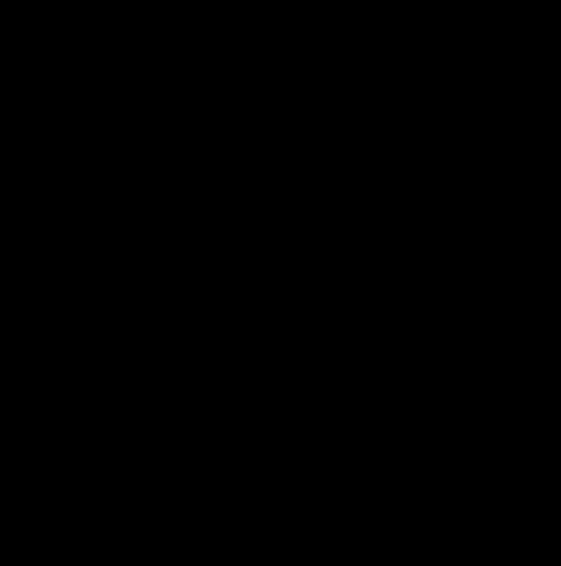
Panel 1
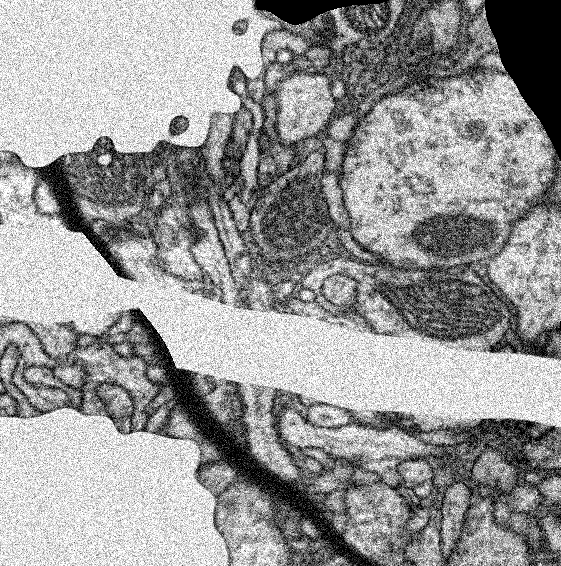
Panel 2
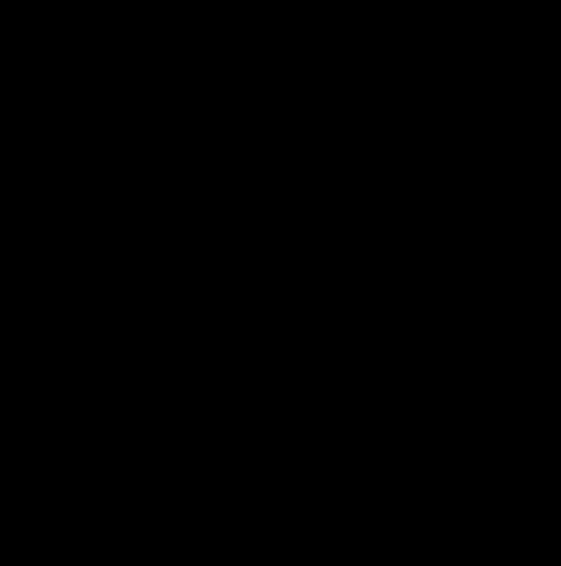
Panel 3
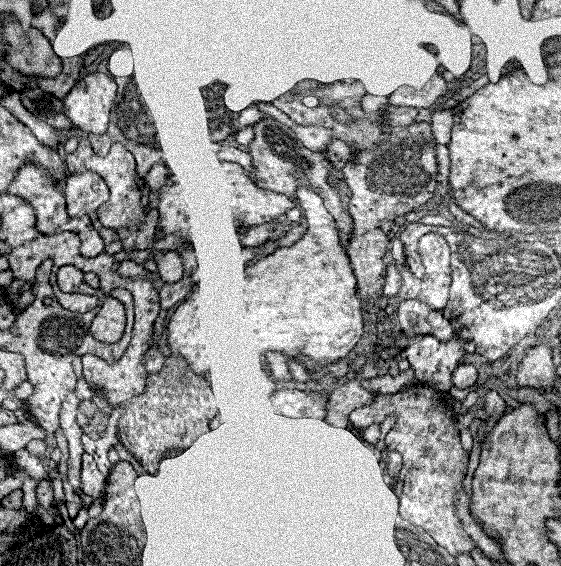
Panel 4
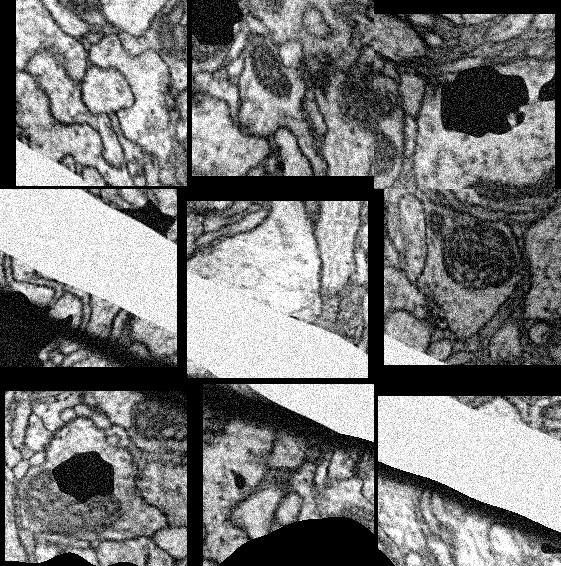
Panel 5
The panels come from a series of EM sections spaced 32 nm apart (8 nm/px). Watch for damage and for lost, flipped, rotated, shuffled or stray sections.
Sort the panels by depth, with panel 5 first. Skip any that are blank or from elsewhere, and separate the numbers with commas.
5, 4, 2

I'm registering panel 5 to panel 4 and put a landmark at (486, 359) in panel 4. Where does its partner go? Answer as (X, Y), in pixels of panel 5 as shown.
(459, 337)

